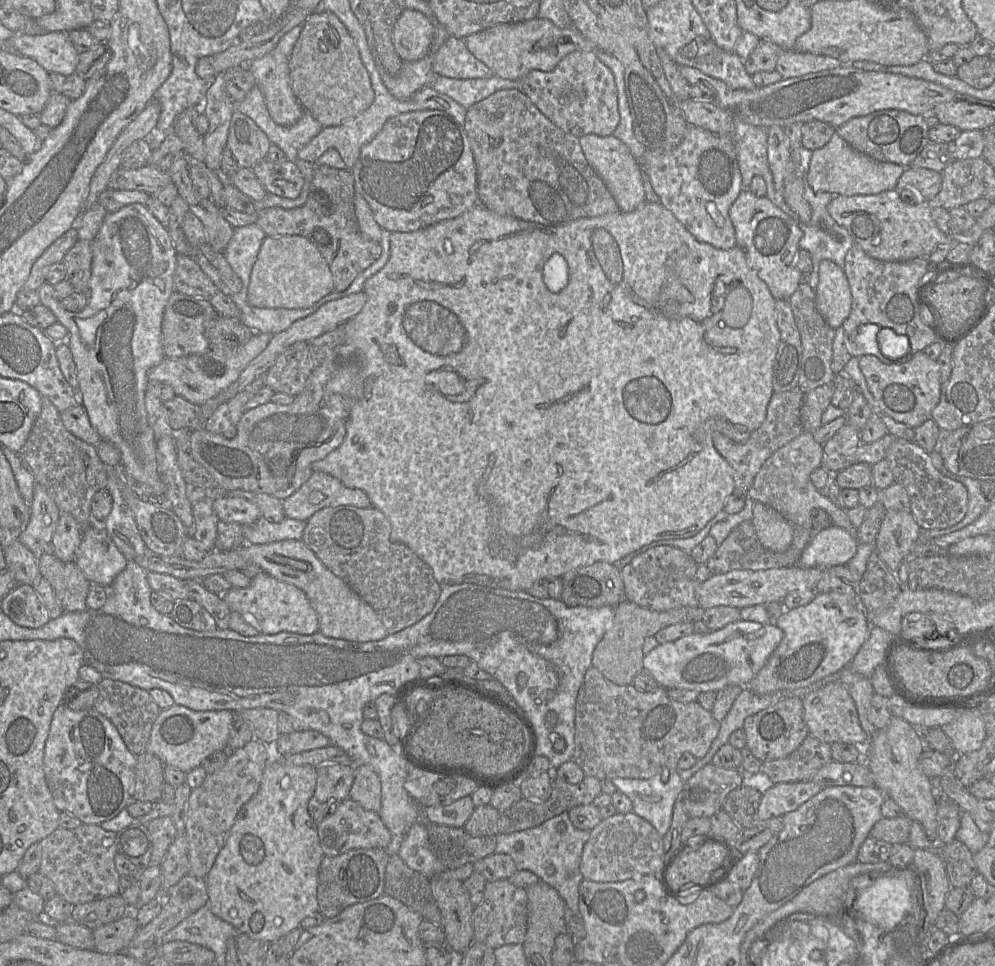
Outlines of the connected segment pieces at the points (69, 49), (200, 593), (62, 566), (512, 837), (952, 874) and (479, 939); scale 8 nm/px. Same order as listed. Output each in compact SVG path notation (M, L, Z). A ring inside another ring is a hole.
M68 32L15 34L5 46L19 55L33 59L49 74L71 75L76 71L79 54Z
M201 581L184 582L187 584L190 598L202 605L212 615L218 629L228 630L232 611L223 600L223 594L216 594L207 590Z
M42 553L38 557L39 571L52 586L55 596L65 612L89 609L86 605L91 582L73 562L63 562L56 556Z
M563 812L534 828L510 834L497 834L495 853L511 856L518 871L528 870L534 873L559 893L566 907L574 915L580 915L579 886L584 880L580 872L580 862L584 845L590 835L589 830L577 829L568 812Z
M954 839L946 845L941 845L939 851L945 863L950 887L970 886L972 879L978 874L978 869L968 847Z
M508 880L487 882L483 900L473 912L474 942L492 949L510 944L523 944L528 926L528 898L526 889Z

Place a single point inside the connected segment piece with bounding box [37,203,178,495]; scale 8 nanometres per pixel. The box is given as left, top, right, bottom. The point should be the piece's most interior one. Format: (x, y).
(116, 340)

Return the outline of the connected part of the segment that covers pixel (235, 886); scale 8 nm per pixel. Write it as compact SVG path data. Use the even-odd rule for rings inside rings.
M273 754L267 762L258 792L238 813L224 847L205 878L211 911L233 925L238 933L272 943L301 926L306 917L319 912L318 873L325 854L319 840L318 824L308 812L316 783L315 767L285 764L281 755Z

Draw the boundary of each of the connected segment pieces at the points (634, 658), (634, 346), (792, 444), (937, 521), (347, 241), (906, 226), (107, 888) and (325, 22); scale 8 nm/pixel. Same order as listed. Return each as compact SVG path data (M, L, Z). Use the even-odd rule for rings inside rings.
M625 599L614 608L612 626L596 646L593 652L592 666L616 685L631 685L635 677L644 669L643 645L645 639L654 636L668 626L701 620L704 611L701 607L690 606L667 611L656 611L643 608Z
M646 201L646 202L645 202L645 203L644 203L644 204L643 204L643 205L641 205L641 206L640 206L640 207L639 207L639 208L637 208L637 209L636 209L636 210L634 210L634 211L632 211L632 212L622 212L622 211L619 211L619 212L616 212L616 213L611 213L611 214L605 214L605 215L602 215L602 216L598 216L598 217L592 217L592 218L579 218L579 219L577 219L577 220L574 220L574 221L571 221L571 222L569 222L569 223L566 223L566 224L563 224L563 225L560 225L560 226L548 226L548 225L542 225L542 224L537 224L537 223L533 223L533 222L528 222L528 221L524 221L524 220L520 220L520 219L517 219L517 218L513 218L513 217L508 217L508 216L502 216L502 215L499 215L499 214L496 214L496 213L494 213L494 212L492 212L492 211L491 211L491 210L489 210L489 209L487 209L487 208L486 208L486 207L484 207L484 206L482 206L482 205L481 205L481 204L477 204L477 205L475 205L475 206L474 206L474 207L473 207L473 208L471 208L471 209L470 209L470 210L468 210L468 211L467 211L467 212L465 212L465 213L463 213L463 214L461 214L461 215L460 215L460 216L458 216L458 217L456 217L456 218L453 218L453 219L449 219L449 220L444 220L444 221L440 221L440 222L437 222L437 223L435 223L435 224L433 224L433 225L430 225L430 226L428 226L428 227L425 227L425 228L423 228L423 229L419 229L419 230L416 230L416 231L412 231L412 232L391 232L391 235L390 235L390 256L389 256L389 259L388 259L388 262L387 262L387 263L386 263L386 265L385 265L385 266L384 266L384 267L383 267L383 268L382 268L382 269L381 269L381 270L380 270L380 271L378 271L378 272L377 272L377 273L376 273L376 274L374 274L374 275L373 275L373 276L371 276L371 277L370 277L370 278L369 278L369 279L367 279L367 280L366 280L366 282L365 282L365 284L364 284L364 287L363 287L363 291L364 291L364 293L365 293L365 294L366 294L366 296L367 296L367 301L366 301L366 303L365 303L365 305L364 305L364 307L363 307L363 308L362 308L362 310L361 310L361 312L360 312L360 313L359 313L359 314L357 314L357 315L356 315L356 316L354 316L354 317L352 317L352 318L351 318L351 319L349 319L349 320L347 320L347 321L346 321L346 322L345 322L345 323L344 323L344 326L345 326L345 337L344 337L344 341L343 341L343 343L342 343L342 344L341 344L341 345L340 345L340 346L339 346L339 351L338 351L338 363L337 363L337 366L336 366L336 369L335 369L335 372L334 372L334 374L333 374L333 376L332 376L332 377L331 377L331 379L330 379L330 380L329 380L329 381L328 381L328 383L327 383L327 386L326 386L326 387L327 387L327 389L328 389L328 390L329 390L329 391L330 391L330 392L332 392L332 393L335 393L335 394L341 394L341 395L344 395L344 396L346 396L346 397L348 397L348 398L350 398L350 399L351 399L351 400L352 400L352 401L353 401L353 407L352 407L352 410L351 410L351 413L350 413L350 416L349 416L349 418L348 418L348 421L347 421L347 425L346 425L346 436L345 436L345 439L344 439L344 441L343 441L343 442L342 442L342 444L341 444L341 445L340 445L340 446L339 446L339 447L338 447L338 448L337 448L337 449L335 449L335 450L333 450L333 451L332 451L332 452L331 452L331 453L329 453L329 454L328 454L328 455L327 455L327 456L326 456L326 457L324 457L324 458L323 458L323 459L321 459L321 460L318 460L318 461L316 461L316 462L314 462L314 463L313 463L313 464L312 464L312 470L313 470L313 473L314 473L314 472L324 472L324 473L327 473L327 474L329 474L329 475L331 475L331 476L333 476L333 477L335 477L335 478L337 478L337 479L338 479L338 480L339 480L339 481L340 481L340 482L341 482L341 483L342 483L342 484L343 484L343 485L345 485L345 486L346 486L346 487L348 487L348 488L352 488L352 489L360 489L360 490L362 490L362 491L364 491L364 492L365 492L365 493L366 493L366 494L367 494L367 496L368 496L368 497L369 497L369 499L370 499L370 501L371 501L371 504L372 504L372 506L373 506L373 507L375 507L375 508L377 508L377 509L379 509L379 510L380 510L380 511L381 511L381 512L383 512L383 514L384 514L384 515L385 515L385 516L386 516L386 517L387 517L387 519L388 519L388 520L389 520L389 522L390 522L390 524L391 524L391 541L392 541L392 542L399 542L399 543L403 543L403 544L405 544L405 545L406 545L406 546L408 546L408 547L409 547L409 548L410 548L410 549L411 549L411 550L412 550L412 551L413 551L413 552L415 552L415 553L416 553L416 554L417 554L417 555L418 555L418 556L419 556L419 557L420 557L420 558L421 558L421 559L422 559L422 560L423 560L423 561L424 561L424 562L425 562L425 563L426 563L426 564L427 564L427 565L428 565L428 566L429 566L429 567L430 567L430 568L431 568L431 570L432 570L432 572L433 572L433 576L434 576L434 578L435 578L435 580L436 580L436 581L437 581L437 582L438 582L438 584L439 584L439 585L445 585L445 584L462 584L462 583L474 583L474 584L479 584L479 585L483 585L483 586L490 586L490 587L493 587L493 588L502 588L502 589L507 589L507 590L511 590L511 591L527 591L527 590L528 590L528 589L530 589L530 588L531 588L531 586L532 586L532 585L533 585L533 584L534 584L534 582L536 582L536 581L537 581L537 580L539 580L539 579L542 579L542 578L544 578L544 579L549 579L549 578L554 578L554 577L558 577L558 578L561 578L561 577L562 577L562 576L563 576L563 575L565 575L565 574L566 574L566 573L568 573L568 572L569 572L569 571L572 571L572 570L574 570L574 569L577 569L577 568L580 568L580 567L583 567L583 566L589 566L589 565L592 565L592 564L594 564L594 563L596 563L596 562L606 562L606 563L609 563L609 564L616 564L616 563L617 563L617 562L618 562L618 561L620 561L620 560L621 560L621 559L622 559L622 558L624 558L624 557L625 557L625 556L627 556L627 555L628 555L628 554L630 554L630 553L632 553L632 552L634 552L634 551L636 551L636 550L638 550L638 549L640 549L640 548L642 548L642 547L643 547L643 546L645 546L645 545L648 545L648 544L650 544L650 543L652 543L652 542L655 542L655 541L659 541L659 540L667 540L667 539L683 539L683 538L690 538L690 537L693 537L693 536L695 536L695 535L696 535L696 534L697 534L697 533L699 533L699 532L700 532L700 531L701 531L701 530L702 530L702 529L703 529L703 528L704 528L704 527L705 527L705 526L706 526L706 524L707 524L707 523L708 523L708 522L709 522L709 521L710 521L710 520L711 520L711 519L712 519L712 518L713 518L713 517L714 517L714 516L715 516L715 515L716 515L716 514L717 514L717 513L718 513L718 512L719 512L719 511L721 511L721 510L723 510L723 507L724 507L724 505L725 505L725 502L726 502L726 500L727 500L727 498L728 498L728 497L729 497L729 496L730 496L730 495L731 495L731 494L733 494L733 491L734 491L734 478L733 478L733 469L732 469L732 467L731 467L731 466L730 466L730 464L729 464L729 463L728 463L728 462L727 462L727 461L726 461L726 459L725 459L725 458L724 458L724 457L723 457L723 456L722 456L722 455L721 455L721 454L720 454L720 453L719 453L719 452L718 452L718 451L717 451L717 449L716 449L716 448L715 448L715 446L714 446L714 443L713 443L713 433L714 433L714 432L720 432L720 433L722 433L722 434L724 434L724 435L725 435L725 436L727 436L727 437L729 437L729 438L730 438L730 439L732 439L732 440L733 440L733 441L735 441L735 442L737 442L737 443L743 443L743 442L745 442L745 441L747 441L747 440L748 440L748 438L749 438L749 437L750 437L750 434L751 434L751 433L752 433L752 432L753 432L753 431L754 431L754 430L756 430L756 429L757 429L757 428L759 428L759 427L760 427L760 426L761 426L761 424L762 424L762 423L763 423L763 421L764 421L764 420L765 420L765 418L766 418L766 410L767 410L767 405L768 405L768 403L769 403L769 401L770 401L770 398L771 398L771 397L772 397L772 394L773 394L773 393L774 393L774 392L773 392L773 383L772 383L772 380L773 380L773 371L774 371L774 361L775 361L775 358L776 358L776 354L777 354L777 351L778 351L778 346L779 346L779 343L780 343L780 331L779 331L779 329L778 329L778 327L777 327L777 320L776 320L776 309L775 309L775 304L776 304L776 300L775 300L775 299L774 299L774 297L773 297L773 296L772 296L772 294L771 294L771 292L770 292L770 290L769 290L769 288L768 288L768 286L767 286L767 284L766 284L766 283L765 283L765 282L764 282L764 281L763 281L763 280L762 280L762 279L760 279L760 278L759 278L759 276L758 276L758 275L757 275L757 274L756 274L756 272L755 272L755 271L754 271L754 270L753 270L753 269L752 269L752 268L751 268L751 267L750 267L750 266L749 266L749 261L748 261L748 258L747 258L747 255L746 255L746 253L745 253L745 251L744 251L744 250L743 250L743 249L742 249L742 248L740 248L740 247L738 247L738 246L735 246L735 247L734 247L734 248L731 248L731 249L728 249L728 250L723 250L723 249L718 249L718 248L716 248L716 247L714 247L714 246L712 246L712 245L711 245L711 244L709 244L709 243L703 243L703 242L700 242L700 241L698 241L698 240L697 240L697 239L696 239L696 238L695 238L695 237L694 237L694 236L693 236L693 235L692 235L692 234L691 234L691 233L690 233L690 232L689 232L689 231L688 231L688 230L687 230L687 229L686 229L686 228L685 228L685 227L684 227L684 226L683 226L683 225L682 225L682 224L681 224L681 223L680 223L680 222L679 222L679 221L678 221L678 220L677 220L677 218L676 218L676 217L675 217L675 216L674 216L674 215L673 215L673 214L672 214L672 212L670 212L670 211L669 211L669 210L668 210L668 209L667 209L667 208L665 208L665 207L664 207L664 206L663 206L663 205L662 205L662 204L661 204L661 203L660 203L660 202L658 202L658 203L652 203L652 202L647 202L647 201ZM727 279L730 279L730 282L729 282L729 283L728 283L728 285L732 285L732 284L734 284L734 285L732 285L732 286L731 286L731 287L730 287L730 288L729 288L729 290L727 290L727 292L726 292L726 293L725 293L725 294L724 294L724 296L725 296L725 299L726 299L726 297L727 297L727 295L728 295L728 293L729 293L729 292L730 292L730 290L731 290L731 289L732 289L732 288L734 288L734 287L736 287L736 286L737 286L737 285L741 285L741 286L744 286L744 287L745 287L745 288L746 288L746 289L747 289L747 290L748 290L748 291L749 291L749 293L750 293L750 295L751 295L751 298L752 298L752 311L751 311L751 315L750 315L750 318L749 318L749 320L748 320L748 322L747 322L747 324L746 324L746 325L745 325L745 326L744 326L744 327L742 327L742 328L738 328L738 329L735 329L735 328L731 328L731 327L729 327L729 326L728 326L728 325L726 325L726 324L725 324L725 322L724 322L724 321L723 321L723 319L722 319L722 311L721 311L721 310L722 310L722 308L723 308L723 306L724 306L724 303L725 303L725 299L723 299L723 300L720 300L720 298L721 298L721 296L722 296L722 295L720 295L720 294L717 294L717 286L718 286L718 282L720 282L720 281L722 281L722 280L725 280L725 281L726 281L726 280L727 280Z
M802 431L763 463L747 495L755 502L774 509L793 526L801 526L811 531L811 511L816 508L823 509L830 515L835 526L843 528L856 538L857 529L852 525L846 510L822 495L811 482L811 473L822 465L823 460L822 445L815 441L812 433Z
M894 439L887 449L885 458L898 483L906 490L910 500L910 511L922 529L943 529L959 523L965 516L968 507L966 487L943 476L933 465L930 453L915 441Z
M315 164L313 179L304 205L283 209L268 207L256 212L256 225L266 236L300 235L311 241L331 270L334 291L343 292L363 270L382 253L379 243L366 239L358 225L354 207L354 175L350 169L336 169Z
M894 188L876 195L834 195L827 210L833 220L847 230L854 243L870 257L886 262L897 262L928 257L938 245L953 240L945 235L932 219L932 204L934 203L920 202L920 198L912 189L898 191Z
M82 823L75 829L59 827L39 843L42 857L38 872L50 879L57 895L72 905L101 900L122 892L121 875L115 866L117 833L107 831L101 825Z
M312 12L288 59L290 84L303 106L323 126L337 126L368 109L374 90L358 47L339 18L331 12Z

